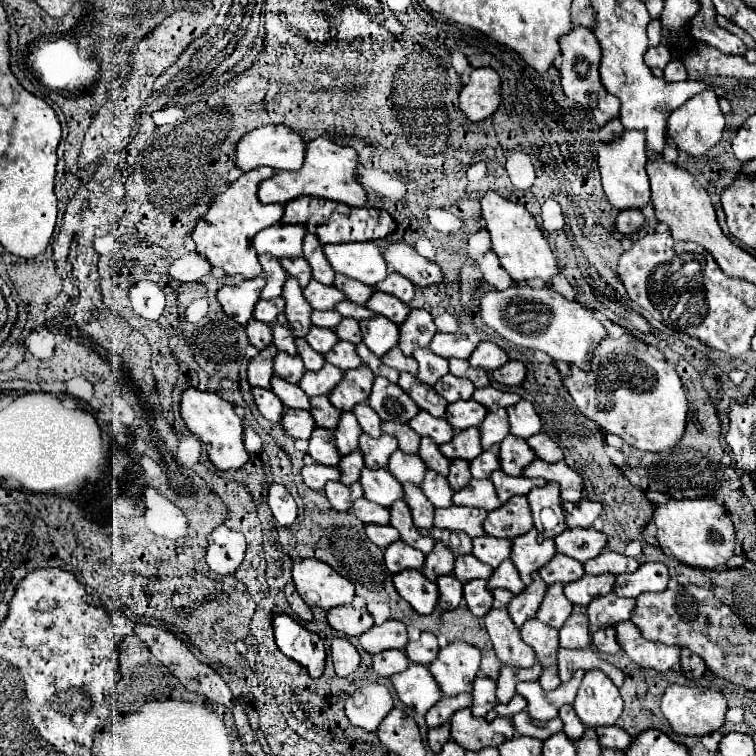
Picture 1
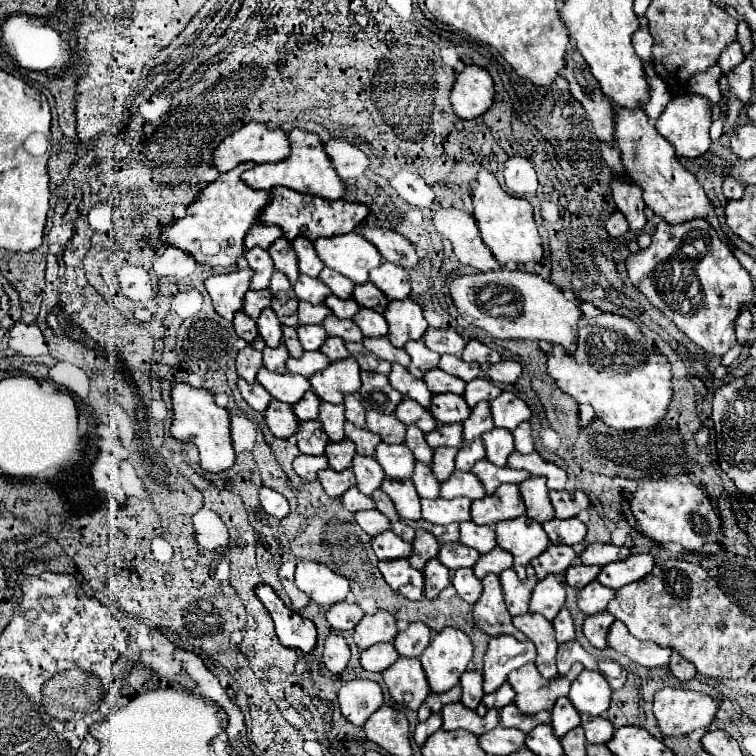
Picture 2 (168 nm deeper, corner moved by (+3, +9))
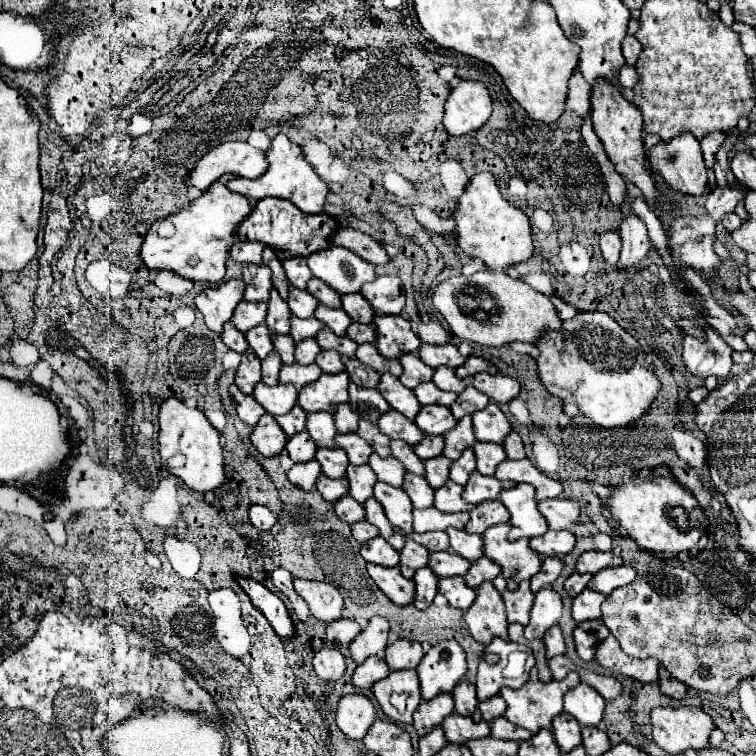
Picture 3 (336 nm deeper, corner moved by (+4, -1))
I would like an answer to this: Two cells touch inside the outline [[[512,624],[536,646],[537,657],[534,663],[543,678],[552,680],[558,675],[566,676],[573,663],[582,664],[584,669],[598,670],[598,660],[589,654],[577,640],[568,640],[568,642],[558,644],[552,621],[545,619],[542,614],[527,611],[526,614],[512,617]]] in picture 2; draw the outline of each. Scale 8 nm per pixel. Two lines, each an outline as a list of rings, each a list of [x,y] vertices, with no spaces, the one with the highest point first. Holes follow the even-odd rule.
[[[527,611],[526,614],[512,617],[512,624],[536,646],[534,663],[541,676],[548,680],[557,677],[558,643],[552,621],[545,619],[542,614]]]
[[[568,640],[568,642],[558,644],[556,655],[558,675],[566,676],[573,663],[582,664],[584,669],[598,670],[598,660],[589,654],[577,640]]]

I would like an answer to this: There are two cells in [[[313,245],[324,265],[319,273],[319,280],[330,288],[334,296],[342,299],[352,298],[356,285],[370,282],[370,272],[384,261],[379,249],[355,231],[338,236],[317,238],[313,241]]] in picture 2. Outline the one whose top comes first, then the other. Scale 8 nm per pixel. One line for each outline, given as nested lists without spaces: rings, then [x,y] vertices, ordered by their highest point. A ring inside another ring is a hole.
[[[348,232],[338,236],[317,238],[313,241],[315,252],[321,258],[324,267],[332,268],[355,281],[355,285],[370,282],[370,272],[384,261],[378,248],[358,232]]]
[[[324,267],[319,273],[319,280],[322,284],[326,284],[330,288],[330,292],[334,296],[342,299],[352,298],[353,289],[355,289],[355,281],[347,278],[344,274],[333,270],[332,268]]]

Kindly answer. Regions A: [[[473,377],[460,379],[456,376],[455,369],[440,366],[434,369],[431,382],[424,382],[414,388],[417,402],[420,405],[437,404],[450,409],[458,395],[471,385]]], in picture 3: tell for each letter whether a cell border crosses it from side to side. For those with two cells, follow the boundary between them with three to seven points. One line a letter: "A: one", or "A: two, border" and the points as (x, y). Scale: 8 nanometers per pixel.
A: two, border (431, 380), (441, 389), (454, 392), (457, 395)

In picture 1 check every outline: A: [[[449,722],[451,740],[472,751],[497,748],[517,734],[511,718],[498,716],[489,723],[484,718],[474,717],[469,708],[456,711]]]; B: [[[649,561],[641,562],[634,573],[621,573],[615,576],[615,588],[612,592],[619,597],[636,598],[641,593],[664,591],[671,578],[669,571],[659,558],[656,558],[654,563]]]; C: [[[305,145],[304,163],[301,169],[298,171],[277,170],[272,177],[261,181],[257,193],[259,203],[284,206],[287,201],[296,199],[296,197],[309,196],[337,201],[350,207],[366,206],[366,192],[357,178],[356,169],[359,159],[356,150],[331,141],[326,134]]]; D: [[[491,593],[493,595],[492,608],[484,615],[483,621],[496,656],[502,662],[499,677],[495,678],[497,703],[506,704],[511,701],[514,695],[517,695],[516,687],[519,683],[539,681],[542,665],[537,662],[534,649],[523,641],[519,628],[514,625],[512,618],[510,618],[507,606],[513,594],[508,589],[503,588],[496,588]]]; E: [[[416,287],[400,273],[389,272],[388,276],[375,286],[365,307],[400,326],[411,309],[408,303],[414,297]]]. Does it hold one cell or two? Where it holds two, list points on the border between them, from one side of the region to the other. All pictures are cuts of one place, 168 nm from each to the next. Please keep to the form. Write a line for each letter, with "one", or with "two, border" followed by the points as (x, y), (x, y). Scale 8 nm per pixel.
A: one
B: one
C: one
D: two, border (536, 662), (526, 667), (502, 663)
E: two, border (375, 290), (392, 294), (407, 305)

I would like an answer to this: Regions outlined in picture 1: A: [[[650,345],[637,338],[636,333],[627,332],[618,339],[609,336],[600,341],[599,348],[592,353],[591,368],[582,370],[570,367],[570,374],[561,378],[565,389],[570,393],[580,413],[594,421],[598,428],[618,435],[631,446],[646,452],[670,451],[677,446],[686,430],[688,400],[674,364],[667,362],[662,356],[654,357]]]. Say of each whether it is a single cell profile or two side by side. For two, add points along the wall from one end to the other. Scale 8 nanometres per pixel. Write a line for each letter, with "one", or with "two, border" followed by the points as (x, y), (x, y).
A: one

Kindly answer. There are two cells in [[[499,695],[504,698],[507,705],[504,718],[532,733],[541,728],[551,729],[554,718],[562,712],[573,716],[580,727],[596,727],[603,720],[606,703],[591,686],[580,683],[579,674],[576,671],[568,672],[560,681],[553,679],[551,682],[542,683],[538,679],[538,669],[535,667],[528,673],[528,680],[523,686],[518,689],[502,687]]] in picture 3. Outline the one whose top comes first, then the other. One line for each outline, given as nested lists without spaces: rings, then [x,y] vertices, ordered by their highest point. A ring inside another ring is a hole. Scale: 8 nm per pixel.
[[[535,667],[528,673],[528,680],[518,689],[502,687],[499,695],[506,701],[506,711],[503,716],[506,720],[513,722],[516,726],[521,726],[529,732],[535,733],[541,728],[551,729],[552,722],[556,716],[563,712],[563,699],[569,690],[576,688],[580,683],[579,674],[571,671],[561,680],[551,680],[551,682],[542,683],[538,679],[538,669]]]
[[[581,683],[563,699],[563,712],[573,716],[580,727],[596,727],[603,720],[605,701],[591,686]]]

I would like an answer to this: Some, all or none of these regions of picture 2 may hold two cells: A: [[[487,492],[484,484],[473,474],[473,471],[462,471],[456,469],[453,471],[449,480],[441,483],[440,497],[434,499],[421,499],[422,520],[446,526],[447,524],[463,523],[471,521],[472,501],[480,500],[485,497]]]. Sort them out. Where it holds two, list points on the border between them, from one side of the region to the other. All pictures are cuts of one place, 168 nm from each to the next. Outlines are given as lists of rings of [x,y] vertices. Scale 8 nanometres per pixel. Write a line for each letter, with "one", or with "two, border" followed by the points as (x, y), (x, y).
A: two, border (440, 497), (464, 496), (471, 501)

